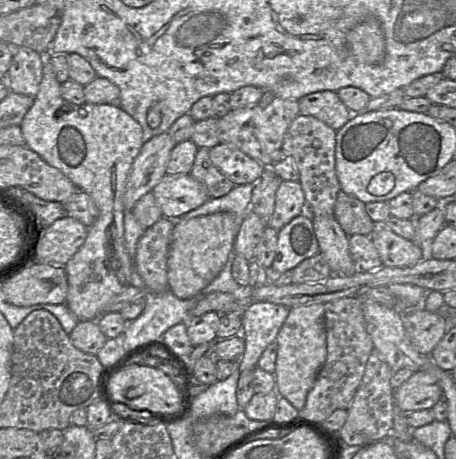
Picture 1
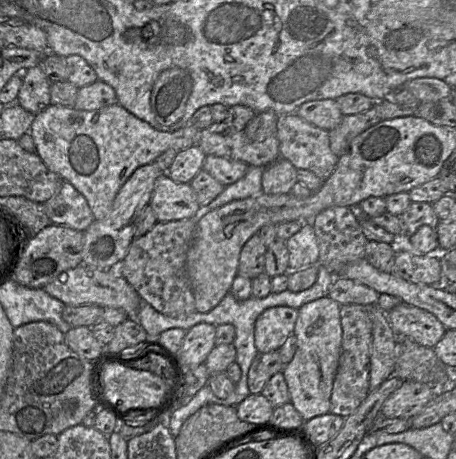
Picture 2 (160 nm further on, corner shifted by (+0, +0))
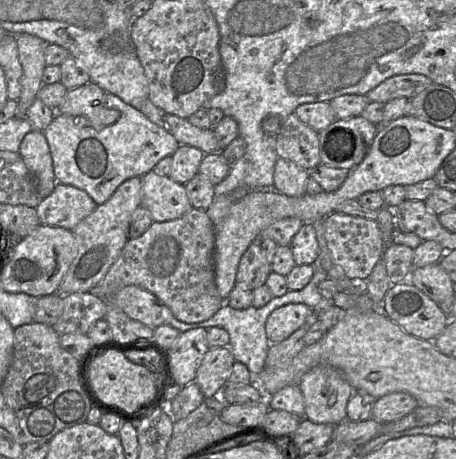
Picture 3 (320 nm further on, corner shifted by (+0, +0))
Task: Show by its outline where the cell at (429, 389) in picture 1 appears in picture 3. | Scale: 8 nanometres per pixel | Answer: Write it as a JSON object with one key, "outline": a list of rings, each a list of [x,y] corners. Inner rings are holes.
{"outline":[[[407,392],[386,394],[372,403],[371,418],[380,424],[399,420],[418,407],[418,401]]]}

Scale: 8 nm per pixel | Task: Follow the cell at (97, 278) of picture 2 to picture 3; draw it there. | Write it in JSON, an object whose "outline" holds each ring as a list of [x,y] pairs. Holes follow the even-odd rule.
{"outline":[[[135,285],[125,286],[117,291],[112,296],[112,303],[130,318],[152,328],[176,319],[170,308],[156,295]]]}

